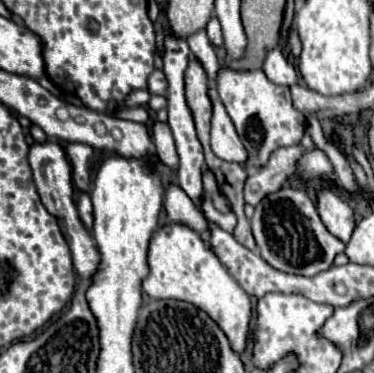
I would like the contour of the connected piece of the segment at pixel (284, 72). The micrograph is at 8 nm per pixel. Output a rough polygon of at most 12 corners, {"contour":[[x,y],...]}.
{"contour":[[270,50],[264,60],[266,76],[274,84],[294,86],[298,74],[282,56]]}

